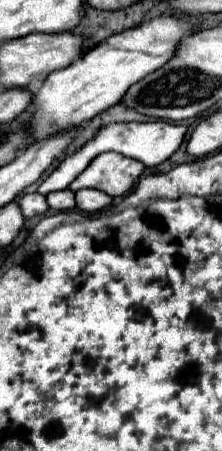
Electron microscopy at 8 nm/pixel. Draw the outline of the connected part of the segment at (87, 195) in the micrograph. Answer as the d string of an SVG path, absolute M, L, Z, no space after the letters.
M78 190L76 192L76 206L82 212L98 212L106 206L110 206L112 198L100 190Z

